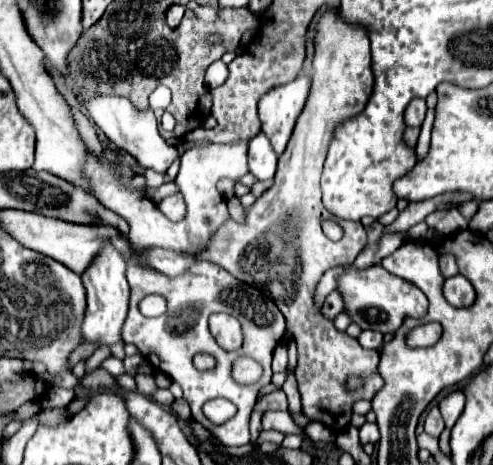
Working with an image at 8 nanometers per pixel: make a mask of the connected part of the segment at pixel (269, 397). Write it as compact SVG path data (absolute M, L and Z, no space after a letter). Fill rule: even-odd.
M276 390L276 392L270 392L262 398L262 402L256 404L256 408L260 410L288 410L288 400L286 400L286 394L282 390Z

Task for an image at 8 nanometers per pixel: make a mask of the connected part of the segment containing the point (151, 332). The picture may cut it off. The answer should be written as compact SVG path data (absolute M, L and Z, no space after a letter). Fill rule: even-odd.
M130 264L126 278L128 278L132 296L130 296L128 320L124 322L124 332L122 332L124 342L134 344L156 370L160 368L160 372L168 374L174 382L178 382L182 386L184 400L190 404L190 410L192 410L192 418L196 422L200 422L202 426L206 426L218 438L218 442L222 442L222 444L250 442L248 422L250 422L250 414L256 404L256 394L264 386L264 382L272 380L272 368L270 368L272 352L286 332L286 318L282 316L278 306L272 302L272 298L268 298L262 290L236 280L234 276L228 276L228 272L216 268L214 264L194 264L184 276L180 276L176 280L166 280L166 276L148 272L148 268L134 268ZM150 292L164 294L164 298L168 300L168 312L160 318L144 318L138 310L138 302L144 296L148 296ZM214 312L226 312L240 320L242 332L244 332L242 348L228 352L218 346L218 342L212 338L212 334L208 330L208 316ZM196 354L214 356L216 366L206 372L198 370L192 362L192 358ZM240 356L254 358L264 368L264 374L258 382L246 386L246 384L238 384L232 378L232 364ZM212 398L226 398L226 400L234 402L238 408L236 416L222 426L214 426L202 414L204 402L208 402Z

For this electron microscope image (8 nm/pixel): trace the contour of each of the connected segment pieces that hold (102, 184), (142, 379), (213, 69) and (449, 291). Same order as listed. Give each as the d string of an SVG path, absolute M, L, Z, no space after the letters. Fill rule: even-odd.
M230 142L230 144L196 144L184 152L180 157L180 169L175 179L180 193L186 203L186 218L180 222L168 220L162 210L154 204L160 202L162 198L178 192L174 182L164 182L160 188L148 188L144 196L138 188L128 188L128 182L134 178L134 170L128 168L126 164L116 164L110 160L100 160L94 154L88 152L88 158L84 162L84 178L88 178L88 184L96 196L98 202L102 202L108 210L116 212L130 224L128 238L132 240L134 248L150 248L150 246L160 246L160 248L172 248L172 250L184 250L184 248L200 248L204 240L228 218L228 208L226 200L220 196L216 190L216 184L220 178L228 176L230 180L238 182L244 174L248 174L248 142ZM206 180L206 186L204 182ZM206 188L206 194L204 194Z
M136 374L136 386L138 386L138 392L142 392L146 396L152 396L152 392L156 390L152 376L144 376L144 374Z
M222 60L214 62L214 64L206 70L206 84L208 84L210 88L222 86L222 84L226 82L226 78L228 78L228 68L226 68L226 64L224 64Z
M456 274L444 282L444 296L456 308L470 306L474 302L474 286L468 282L468 278Z

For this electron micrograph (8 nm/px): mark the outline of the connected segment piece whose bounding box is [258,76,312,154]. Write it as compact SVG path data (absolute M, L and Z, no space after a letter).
M298 76L288 84L268 90L258 102L262 130L272 140L272 146L278 154L286 150L296 120L306 106L310 86L312 86L310 76Z

